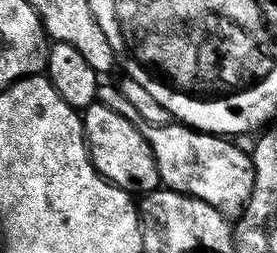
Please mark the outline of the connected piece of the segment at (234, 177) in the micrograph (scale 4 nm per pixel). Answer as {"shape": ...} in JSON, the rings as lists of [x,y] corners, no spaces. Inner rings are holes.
{"shape":[[[101,82],[96,88],[96,102],[122,113],[146,137],[150,149],[156,158],[161,184],[167,190],[181,191],[192,199],[218,209],[225,217],[233,221],[244,218],[254,193],[254,169],[252,156],[247,150],[235,147],[233,140],[219,135],[210,135],[198,131],[179,121],[168,123],[151,123],[122,92],[110,84]]]}

